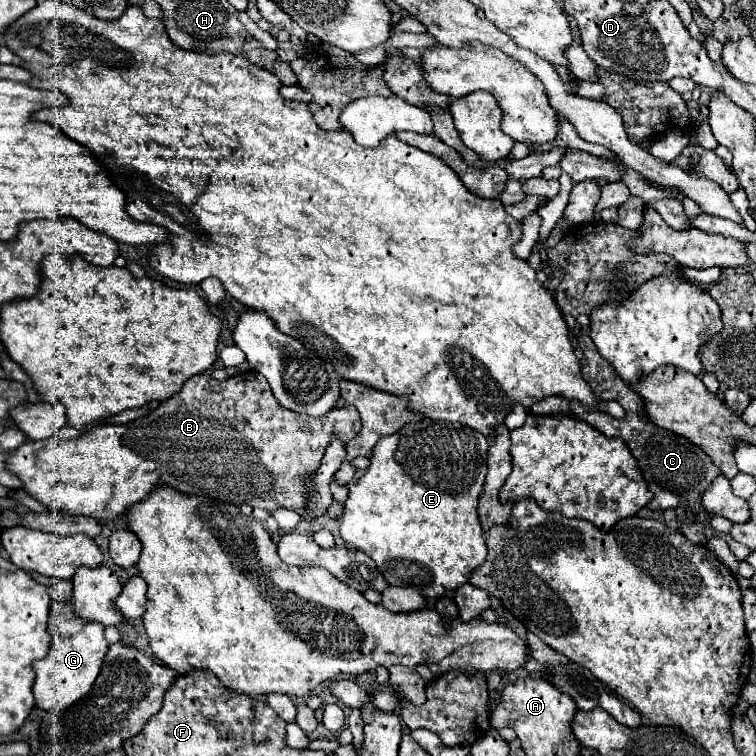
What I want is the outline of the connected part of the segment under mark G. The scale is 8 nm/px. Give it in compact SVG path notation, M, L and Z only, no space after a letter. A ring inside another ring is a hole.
M53 603L53 609L51 609L53 645L45 659L39 659L33 663L33 669L35 669L33 695L35 695L37 707L41 707L43 711L65 711L91 691L109 647L109 643L103 637L103 629L105 629L103 625L81 621L73 613L71 603L67 605Z

